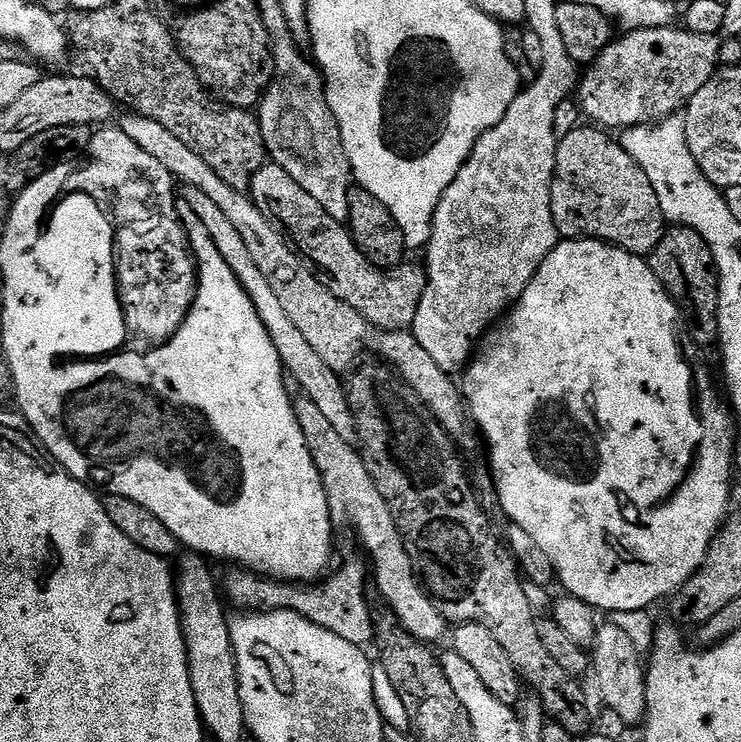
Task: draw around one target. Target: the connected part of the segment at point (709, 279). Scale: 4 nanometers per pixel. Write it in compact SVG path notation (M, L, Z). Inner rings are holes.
M669 227L647 261L658 282L662 282L662 286L680 308L691 343L715 345L720 339L720 275L716 272L714 254L702 234L692 228Z

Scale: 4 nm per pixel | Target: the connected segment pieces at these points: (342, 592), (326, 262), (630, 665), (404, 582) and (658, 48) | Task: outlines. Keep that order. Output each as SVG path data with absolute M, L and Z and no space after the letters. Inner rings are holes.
M344 568L341 572L334 572L323 582L305 586L300 582L285 582L257 576L255 572L247 570L232 570L228 581L225 584L223 581L222 592L227 603L231 607L233 604L234 607L240 608L236 610L241 613L290 610L314 622L314 626L322 626L322 630L330 630L330 634L346 638L346 642L368 646L368 643L373 643L374 640L374 619L372 620L372 612L368 609L368 596L364 593L364 572L360 568Z
M265 162L254 174L250 185L250 195L261 214L278 230L278 234L292 247L294 254L306 265L346 306L354 306L362 318L366 318L381 332L402 332L411 329L418 314L418 306L426 294L428 269L411 262L405 262L397 268L379 268L374 266L356 248L352 233L341 221L330 218L322 205L318 203L282 166Z
M611 622L601 623L596 634L596 643L590 649L591 671L596 672L596 688L604 704L624 724L645 723L646 710L646 660L630 642L629 635Z
M300 398L295 401L295 406L302 434L306 434L308 449L324 483L333 521L337 525L352 524L361 546L372 559L372 568L376 571L376 588L380 591L381 598L392 607L389 608L391 615L396 617L400 627L415 640L423 640L429 646L435 645L435 640L444 636L444 615L437 610L431 595L416 576L412 560L406 554L406 546L394 522L394 514L390 514L386 498L378 494L378 486L374 486L374 478L370 478L366 470L363 455L334 431L334 426L330 426L330 422L320 413L318 406L314 406L314 402Z
M680 26L640 28L627 31L624 37L613 39L598 58L587 65L578 84L578 103L581 113L601 129L623 130L640 124L659 122L679 113L713 76L719 67L721 39L715 35L694 34Z

